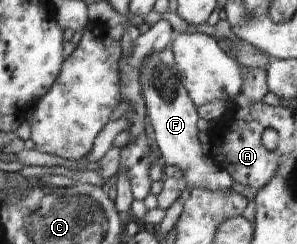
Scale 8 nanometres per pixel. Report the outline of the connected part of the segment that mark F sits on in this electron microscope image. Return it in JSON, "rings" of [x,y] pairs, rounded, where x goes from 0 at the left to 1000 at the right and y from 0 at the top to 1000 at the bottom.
{"rings":[[[556,197],[552,209],[492,242],[471,295],[485,422],[522,545],[522,582],[529,582],[549,656],[556,656],[556,680],[603,680],[616,701],[613,725],[626,758],[609,783],[609,820],[623,828],[657,766],[697,775],[714,791],[768,791],[778,783],[788,750],[778,717],[758,693],[747,693],[724,656],[690,656],[690,639],[677,631],[677,590],[663,574],[663,549],[670,549],[663,541],[663,500],[670,500],[663,443],[657,443],[606,316],[593,303],[579,205]]]}

